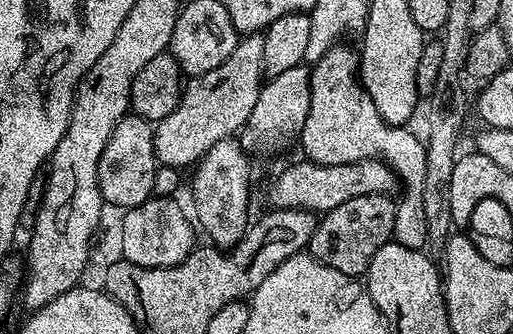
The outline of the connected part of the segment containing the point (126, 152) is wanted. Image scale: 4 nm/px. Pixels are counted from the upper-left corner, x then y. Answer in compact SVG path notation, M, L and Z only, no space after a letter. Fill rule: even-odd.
M128 112L116 124L100 156L98 184L107 207L122 206L123 211L144 204L154 194L154 177L160 163L154 147L154 126L148 119Z

